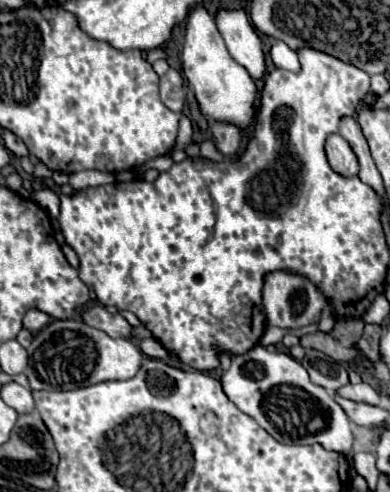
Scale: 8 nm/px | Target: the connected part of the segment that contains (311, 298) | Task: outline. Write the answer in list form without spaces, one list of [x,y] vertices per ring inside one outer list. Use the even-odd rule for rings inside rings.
[[[271,272],[265,276],[265,286],[263,286],[263,306],[267,312],[267,322],[269,326],[285,328],[285,330],[299,330],[303,326],[309,326],[321,318],[321,310],[325,306],[325,296],[309,284],[303,276],[291,276],[289,272]]]

